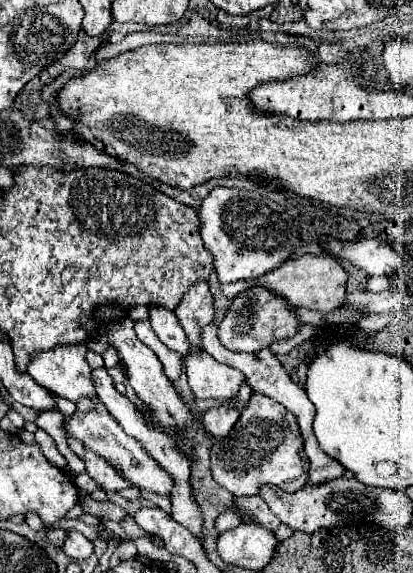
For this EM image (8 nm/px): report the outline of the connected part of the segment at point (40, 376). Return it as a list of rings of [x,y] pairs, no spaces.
[[[67,344],[67,346],[53,348],[49,352],[39,352],[37,358],[31,360],[27,372],[35,378],[35,382],[39,382],[41,386],[47,386],[47,390],[55,392],[61,398],[65,396],[67,400],[79,400],[79,398],[95,400],[97,392],[91,382],[91,368],[85,360],[85,352],[87,352],[85,344],[79,344],[79,346]]]

